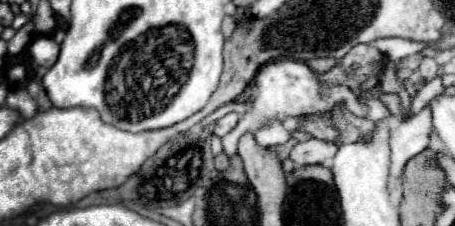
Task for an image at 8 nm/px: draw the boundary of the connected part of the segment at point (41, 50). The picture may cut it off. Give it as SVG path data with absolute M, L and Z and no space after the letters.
M44 34L36 36L30 44L30 54L34 62L44 68L50 68L58 60L58 52L60 52L60 46L52 36L44 36Z

